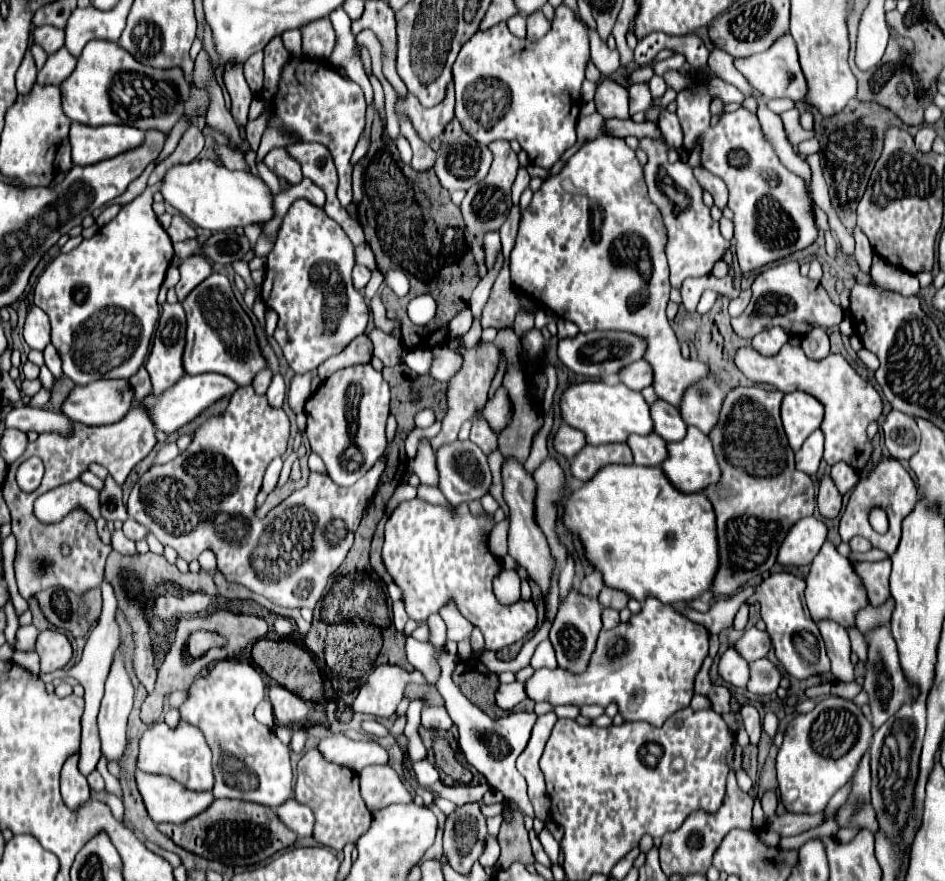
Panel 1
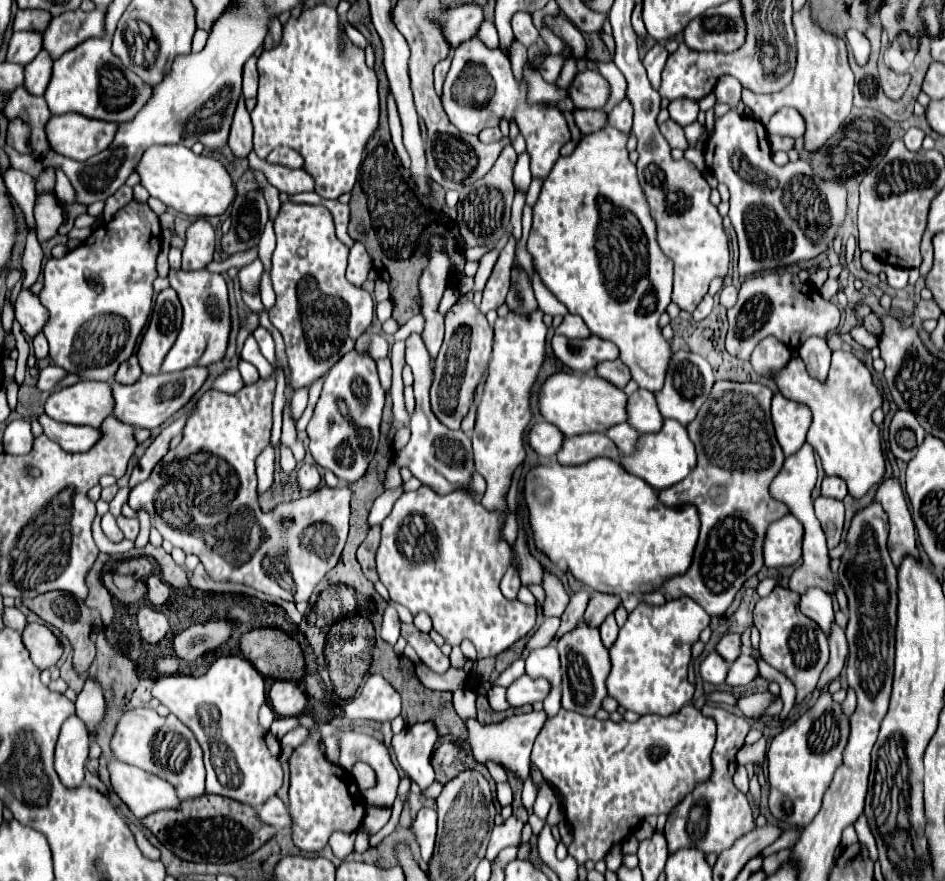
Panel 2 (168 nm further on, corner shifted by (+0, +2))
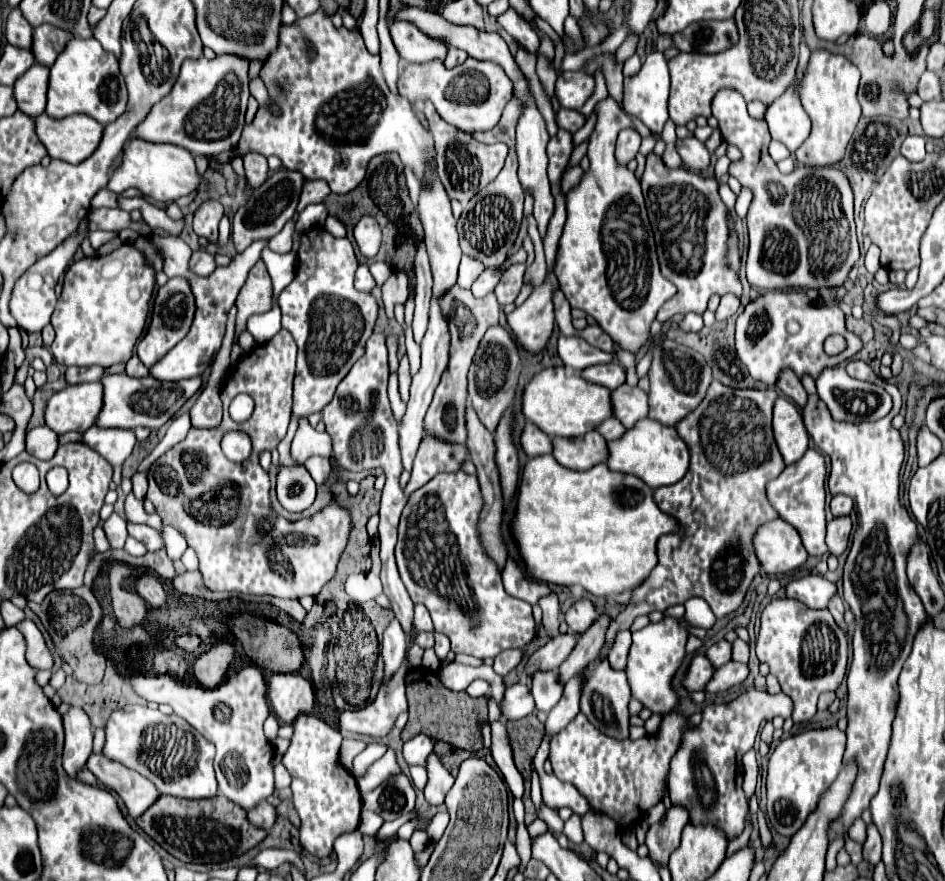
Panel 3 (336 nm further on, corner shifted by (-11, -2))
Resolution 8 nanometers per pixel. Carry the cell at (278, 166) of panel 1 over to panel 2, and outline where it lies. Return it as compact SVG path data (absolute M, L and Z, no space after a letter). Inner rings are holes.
M261 160L261 162L263 164L259 170L265 174L267 182L271 186L275 186L279 192L285 192L289 196L299 194L299 192L313 192L315 182L303 170L293 170L293 168L285 168L279 164L269 164L265 160Z

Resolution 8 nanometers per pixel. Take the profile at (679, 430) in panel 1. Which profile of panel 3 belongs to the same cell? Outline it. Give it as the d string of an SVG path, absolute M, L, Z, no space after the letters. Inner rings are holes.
M622 384L620 388L612 390L612 406L614 406L614 416L626 428L634 428L634 424L638 420L648 418L648 412L650 412L648 394L628 384Z

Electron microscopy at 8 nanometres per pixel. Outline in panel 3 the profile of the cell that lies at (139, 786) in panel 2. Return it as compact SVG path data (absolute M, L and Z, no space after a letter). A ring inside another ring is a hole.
M92 754L86 768L106 788L118 792L118 796L128 808L128 814L134 818L142 816L142 812L146 812L146 808L150 808L150 804L154 804L154 800L158 800L160 796L158 788L154 788L150 780L102 754Z

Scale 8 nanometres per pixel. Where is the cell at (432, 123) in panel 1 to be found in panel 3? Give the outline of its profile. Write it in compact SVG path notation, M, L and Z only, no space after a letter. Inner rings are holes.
M450 48L444 64L446 64L446 68L454 68L456 64L463 63L466 58L468 58L468 54L465 51L458 48Z

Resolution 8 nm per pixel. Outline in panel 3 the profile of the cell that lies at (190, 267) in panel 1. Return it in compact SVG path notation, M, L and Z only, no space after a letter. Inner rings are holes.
M206 200L194 214L194 232L204 236L210 244L218 244L218 224L224 216L224 208L216 200Z

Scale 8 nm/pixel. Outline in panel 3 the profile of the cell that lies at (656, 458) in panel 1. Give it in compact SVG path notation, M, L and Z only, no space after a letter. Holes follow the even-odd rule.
M608 418L608 420L604 420L604 424L600 424L598 432L602 432L602 436L606 436L608 442L612 442L612 440L620 440L626 434L626 428L622 426L620 420Z

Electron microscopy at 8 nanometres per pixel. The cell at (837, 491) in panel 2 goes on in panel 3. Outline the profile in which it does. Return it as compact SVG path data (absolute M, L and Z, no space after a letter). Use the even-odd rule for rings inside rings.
M838 494L838 496L832 496L832 500L830 500L830 510L834 516L846 516L852 512L852 508L854 508L854 504L848 496Z

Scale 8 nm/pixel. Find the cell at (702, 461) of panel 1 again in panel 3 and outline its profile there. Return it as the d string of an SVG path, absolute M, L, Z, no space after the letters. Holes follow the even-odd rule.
M640 420L632 430L628 430L620 440L610 442L608 446L610 458L608 466L616 472L634 474L642 478L650 488L670 486L682 480L686 476L686 468L690 466L690 450L686 448L686 442L678 436L674 426L658 424L658 420Z

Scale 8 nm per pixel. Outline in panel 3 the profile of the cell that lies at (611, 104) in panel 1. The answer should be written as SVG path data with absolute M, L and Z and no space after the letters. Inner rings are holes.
M564 72L556 80L556 94L564 108L578 110L592 96L594 86L594 76L588 72Z

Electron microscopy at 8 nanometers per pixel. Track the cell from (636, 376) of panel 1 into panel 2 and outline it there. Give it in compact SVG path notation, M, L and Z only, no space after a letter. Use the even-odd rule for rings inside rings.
M611 360L611 362L601 362L595 366L595 374L607 382L611 382L617 388L623 388L629 380L631 374L627 372L627 366L621 360Z

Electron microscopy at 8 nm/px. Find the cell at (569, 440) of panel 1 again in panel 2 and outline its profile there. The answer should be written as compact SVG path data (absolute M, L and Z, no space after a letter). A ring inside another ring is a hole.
M539 422L539 424L531 426L531 430L527 434L527 442L541 458L549 458L549 456L555 456L557 450L561 448L563 434L553 424Z

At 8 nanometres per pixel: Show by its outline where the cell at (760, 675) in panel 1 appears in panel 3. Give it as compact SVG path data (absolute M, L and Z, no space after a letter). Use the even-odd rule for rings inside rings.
M732 660L732 662L728 662L716 670L714 678L706 686L706 692L724 692L732 686L742 684L748 678L748 674L750 674L750 670L746 664L738 664Z

